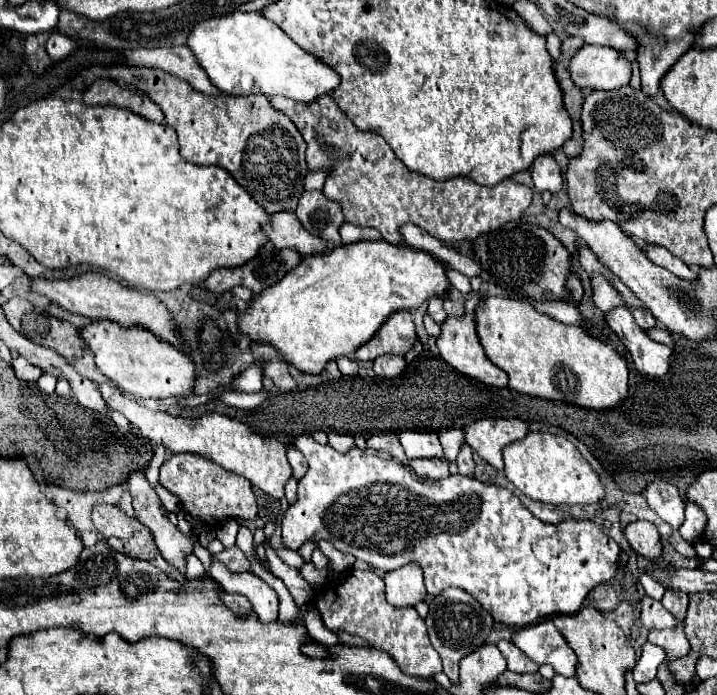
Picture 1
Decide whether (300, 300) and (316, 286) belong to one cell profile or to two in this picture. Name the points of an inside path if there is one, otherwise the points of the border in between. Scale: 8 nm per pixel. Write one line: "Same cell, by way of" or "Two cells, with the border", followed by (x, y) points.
Same cell, by way of (308, 293)

